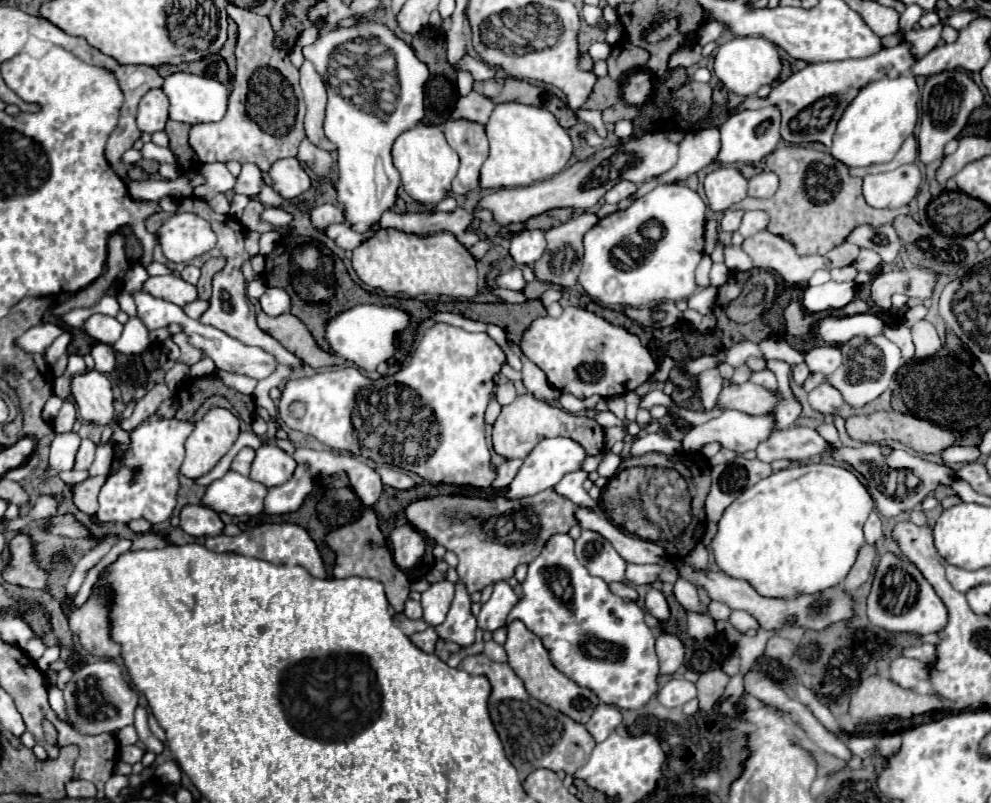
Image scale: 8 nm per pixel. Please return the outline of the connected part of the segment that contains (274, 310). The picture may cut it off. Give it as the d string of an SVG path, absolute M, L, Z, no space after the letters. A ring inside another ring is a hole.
M267 288L265 294L259 298L259 304L265 314L279 316L289 312L289 294L283 288Z

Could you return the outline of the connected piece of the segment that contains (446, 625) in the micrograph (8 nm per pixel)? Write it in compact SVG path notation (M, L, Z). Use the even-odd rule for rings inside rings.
M461 580L455 582L455 600L447 614L447 620L441 626L437 626L435 630L437 630L439 638L455 642L463 648L475 644L477 620L471 616L471 600L469 600L467 588Z

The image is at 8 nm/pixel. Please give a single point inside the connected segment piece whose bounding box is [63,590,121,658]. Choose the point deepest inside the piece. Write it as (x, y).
(90, 622)

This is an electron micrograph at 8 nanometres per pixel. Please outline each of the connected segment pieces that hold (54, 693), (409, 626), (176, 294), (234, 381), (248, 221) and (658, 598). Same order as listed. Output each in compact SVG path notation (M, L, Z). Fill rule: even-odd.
M53 686L53 688L49 690L49 704L51 704L51 708L55 710L55 714L57 714L59 719L69 723L65 700L63 700L63 692L61 692L57 686Z
M395 614L393 622L395 622L395 624L401 628L401 632L407 634L407 636L411 636L411 634L415 634L415 632L423 632L423 630L429 626L423 618L411 620L411 618L407 618L405 614Z
M167 274L167 276L153 276L143 284L143 292L173 302L177 306L185 306L187 302L193 302L197 298L197 288L189 282L185 282L179 274Z
M217 372L217 374L219 374L219 378L221 378L227 386L231 386L231 388L235 388L237 392L247 394L247 396L251 396L253 390L255 390L255 386L257 386L257 380L255 380L255 378L249 378L249 376L227 374L227 372Z
M253 198L253 200L247 204L247 208L243 210L243 216L241 216L243 226L245 226L247 230L255 230L255 232L269 232L273 226L267 224L267 222L263 222L263 220L261 220L261 214L263 214L263 204L261 204L257 198Z
M651 588L647 592L647 596L645 596L645 608L647 608L647 612L651 616L655 616L659 620L667 620L669 618L669 606L665 602L665 596L659 590L655 590L655 588Z

